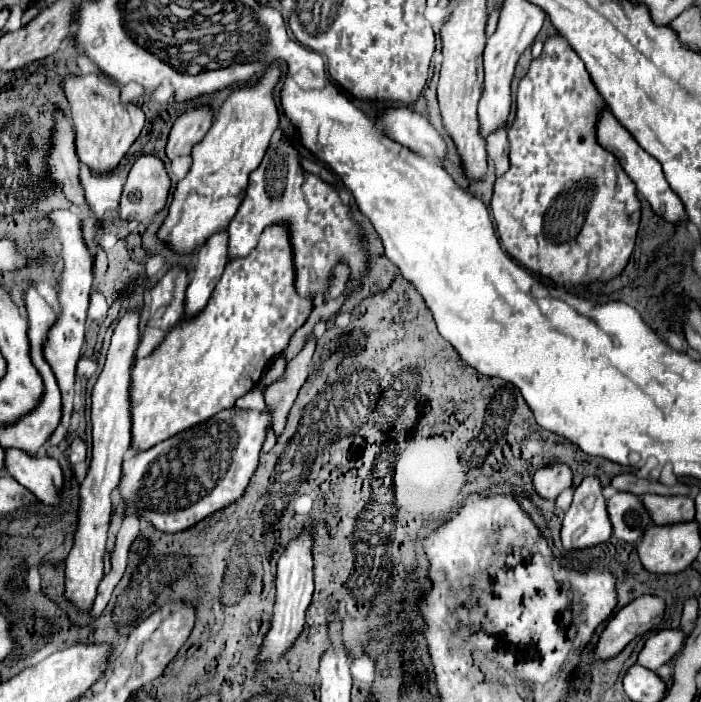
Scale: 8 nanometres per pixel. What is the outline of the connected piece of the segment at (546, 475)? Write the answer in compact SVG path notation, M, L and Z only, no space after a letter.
M566 464L540 468L534 474L534 490L544 500L554 500L562 490L572 486L572 472Z

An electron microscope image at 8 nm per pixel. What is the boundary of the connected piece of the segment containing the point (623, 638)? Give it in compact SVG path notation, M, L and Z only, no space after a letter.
M640 596L620 608L600 632L594 646L594 658L604 662L624 650L624 646L638 634L648 632L660 622L664 614L664 600L656 596Z

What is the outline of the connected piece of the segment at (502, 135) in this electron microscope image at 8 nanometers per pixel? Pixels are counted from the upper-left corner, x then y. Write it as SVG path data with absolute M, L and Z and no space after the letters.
M502 128L500 132L488 136L486 140L486 150L488 150L488 158L496 170L496 178L502 176L502 172L506 172L508 166L508 138L506 138L506 128Z

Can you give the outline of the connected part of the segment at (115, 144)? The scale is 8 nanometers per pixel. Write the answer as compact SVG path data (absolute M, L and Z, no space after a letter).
M100 74L68 76L64 80L64 92L70 102L78 160L88 166L92 174L100 176L112 172L134 144L134 140L140 136L144 128L144 112L134 104L122 104L120 88Z

